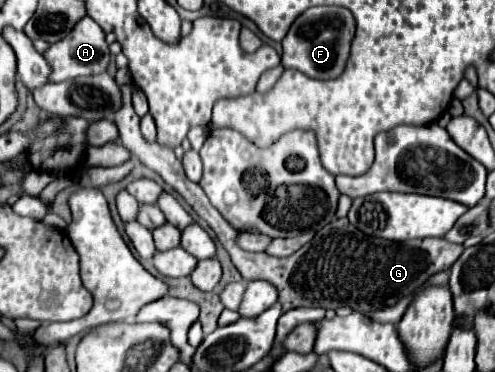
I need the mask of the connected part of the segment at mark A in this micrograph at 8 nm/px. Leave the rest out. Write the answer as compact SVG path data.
M84 17L82 21L76 23L76 29L72 29L72 33L68 33L62 41L50 45L50 49L44 53L44 57L52 65L52 81L58 83L58 81L66 81L66 79L106 73L112 55L110 55L106 35L100 29L100 25L94 19Z

